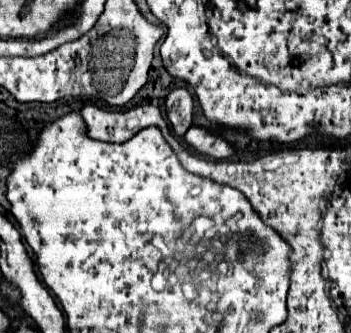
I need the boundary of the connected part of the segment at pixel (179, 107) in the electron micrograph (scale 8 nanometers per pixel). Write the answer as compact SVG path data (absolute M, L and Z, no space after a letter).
M177 87L167 95L167 117L173 125L175 135L183 137L185 131L191 127L193 119L193 97L185 87Z

